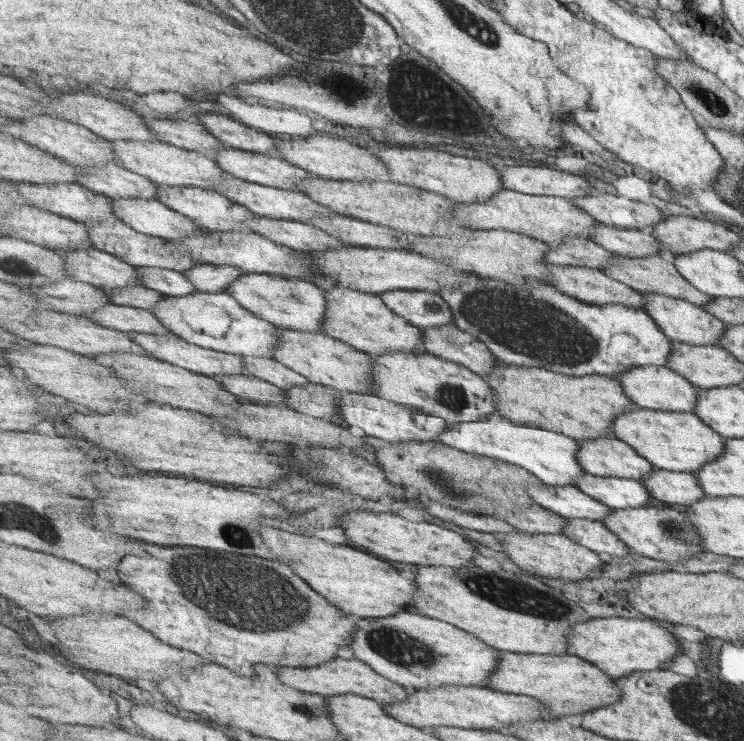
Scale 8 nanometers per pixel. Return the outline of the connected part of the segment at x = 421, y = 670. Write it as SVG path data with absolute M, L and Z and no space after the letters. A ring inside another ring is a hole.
M405 610L385 618L356 617L358 631L350 644L356 659L408 689L443 685L487 687L503 651L454 624Z

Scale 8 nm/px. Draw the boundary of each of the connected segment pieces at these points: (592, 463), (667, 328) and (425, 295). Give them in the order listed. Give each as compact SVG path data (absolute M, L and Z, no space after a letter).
M611 437L581 441L577 454L587 474L641 481L656 466L627 442Z
M647 293L646 306L643 309L657 321L660 329L673 341L715 346L720 344L720 340L726 333L726 322L711 314L704 306L697 306L695 303L673 298L670 295Z
M389 290L380 296L391 310L420 329L454 324L451 305L439 292Z

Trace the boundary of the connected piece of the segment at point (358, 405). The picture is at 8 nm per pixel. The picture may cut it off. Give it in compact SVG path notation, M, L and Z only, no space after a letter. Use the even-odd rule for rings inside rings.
M344 392L341 395L339 413L347 422L349 428L389 443L404 441L433 442L439 440L439 434L443 434L444 430L450 428L450 423L446 419L423 414L413 407L401 405L375 395Z

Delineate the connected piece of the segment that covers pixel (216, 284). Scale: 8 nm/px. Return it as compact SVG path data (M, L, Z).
M198 263L184 273L194 282L198 292L223 293L227 292L234 280L239 280L247 272L238 266Z

